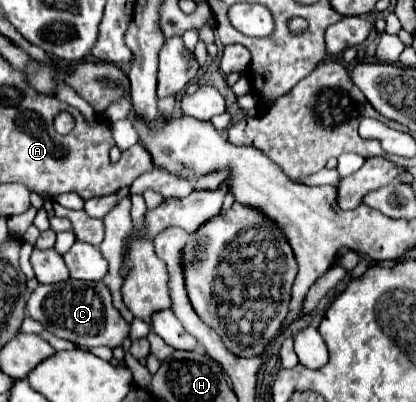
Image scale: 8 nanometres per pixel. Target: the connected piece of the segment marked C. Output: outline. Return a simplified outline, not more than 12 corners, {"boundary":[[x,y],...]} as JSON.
{"boundary":[[103,282],[39,284],[27,312],[57,338],[117,348],[129,324]]}

